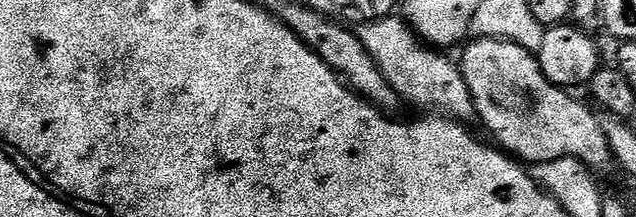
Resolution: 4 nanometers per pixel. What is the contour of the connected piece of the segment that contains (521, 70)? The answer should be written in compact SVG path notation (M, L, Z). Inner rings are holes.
M481 37L471 38L461 51L462 76L472 93L477 118L498 138L501 150L530 165L572 157L594 173L612 167L602 119L573 99L573 94L553 84L541 71L535 52L509 39Z

